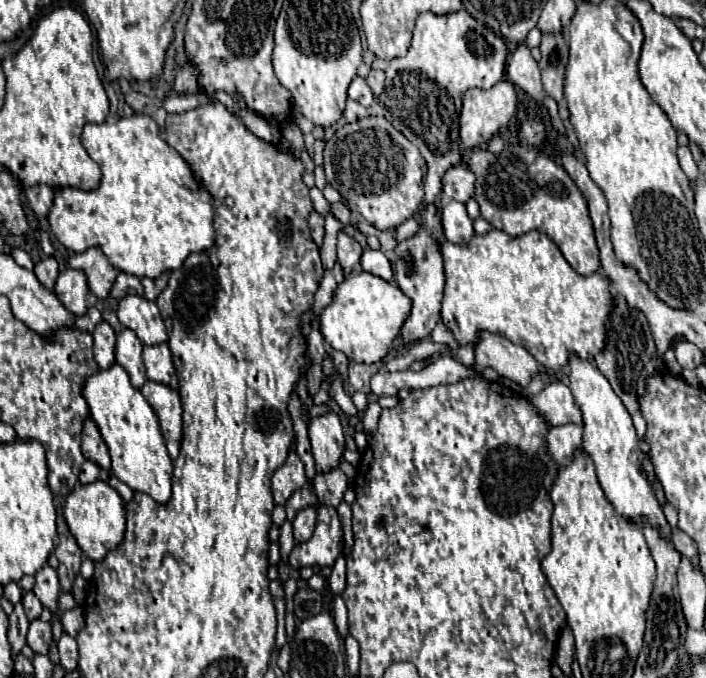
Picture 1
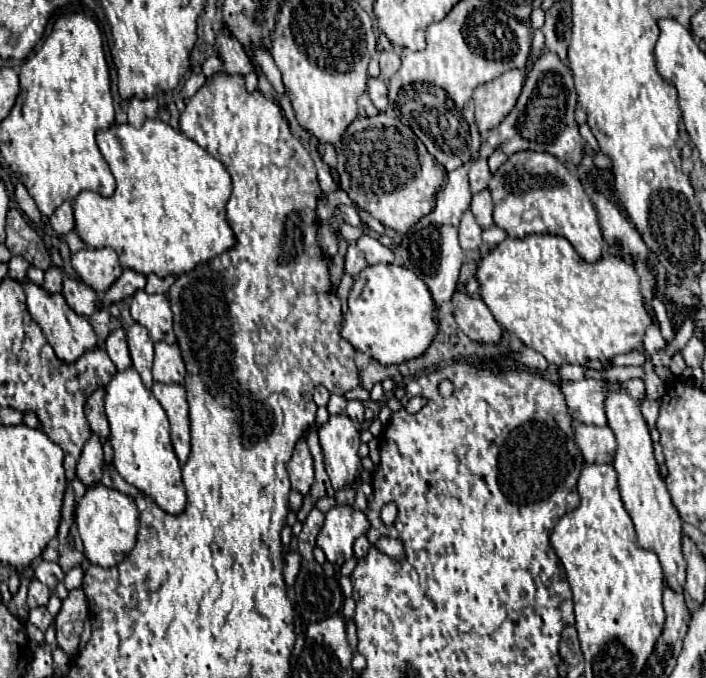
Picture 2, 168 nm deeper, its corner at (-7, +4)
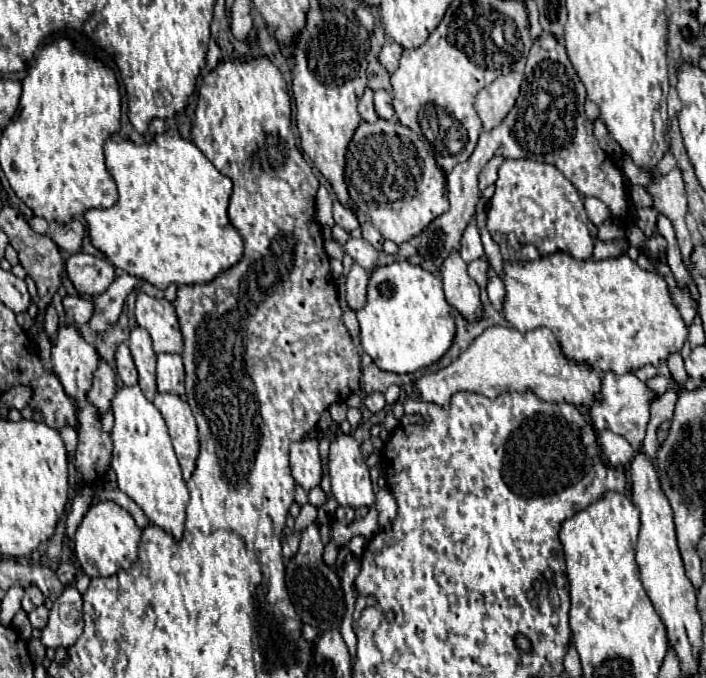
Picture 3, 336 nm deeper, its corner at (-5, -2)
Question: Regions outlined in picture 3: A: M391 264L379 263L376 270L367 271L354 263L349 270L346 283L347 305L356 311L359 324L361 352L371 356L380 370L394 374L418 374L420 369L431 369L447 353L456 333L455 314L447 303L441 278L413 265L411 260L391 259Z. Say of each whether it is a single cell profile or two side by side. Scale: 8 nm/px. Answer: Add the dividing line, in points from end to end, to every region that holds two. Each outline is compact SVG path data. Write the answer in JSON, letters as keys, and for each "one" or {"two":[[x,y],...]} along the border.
{"A":{"two":[[370,271],[364,304],[355,310]]}}

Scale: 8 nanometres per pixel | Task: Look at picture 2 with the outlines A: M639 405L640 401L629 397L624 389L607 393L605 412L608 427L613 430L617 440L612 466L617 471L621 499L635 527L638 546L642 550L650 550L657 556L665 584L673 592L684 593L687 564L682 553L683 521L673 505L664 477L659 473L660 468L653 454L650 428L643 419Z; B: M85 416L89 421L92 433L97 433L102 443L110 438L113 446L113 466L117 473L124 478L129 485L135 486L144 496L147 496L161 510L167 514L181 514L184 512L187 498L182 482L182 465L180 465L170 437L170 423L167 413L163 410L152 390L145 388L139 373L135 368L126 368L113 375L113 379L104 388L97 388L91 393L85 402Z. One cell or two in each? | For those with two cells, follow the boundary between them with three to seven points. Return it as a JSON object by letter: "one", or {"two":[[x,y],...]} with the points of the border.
{"A":"one","B":{"two":[[104,388],[104,410],[110,437]]}}

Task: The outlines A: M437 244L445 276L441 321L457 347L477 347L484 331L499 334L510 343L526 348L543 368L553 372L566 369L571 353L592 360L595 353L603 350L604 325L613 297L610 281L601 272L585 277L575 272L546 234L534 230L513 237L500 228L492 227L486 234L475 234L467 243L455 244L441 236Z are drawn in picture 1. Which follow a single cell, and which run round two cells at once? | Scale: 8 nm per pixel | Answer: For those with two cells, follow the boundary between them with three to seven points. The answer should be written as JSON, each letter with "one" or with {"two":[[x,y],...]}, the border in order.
{"A":"one"}

